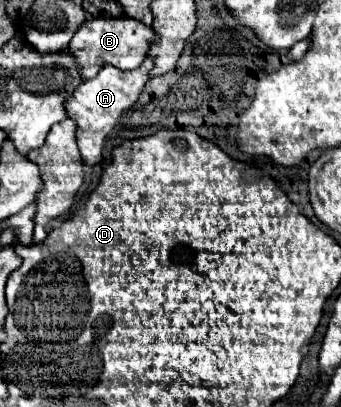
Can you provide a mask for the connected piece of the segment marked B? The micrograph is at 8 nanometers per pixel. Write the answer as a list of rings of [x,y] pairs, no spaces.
[[[121,16],[121,18],[91,18],[79,28],[79,32],[73,36],[67,52],[75,52],[75,58],[79,60],[79,70],[83,80],[97,76],[99,68],[105,64],[113,64],[121,70],[131,70],[137,68],[151,44],[157,40],[157,32],[153,26],[145,26],[139,20]]]

